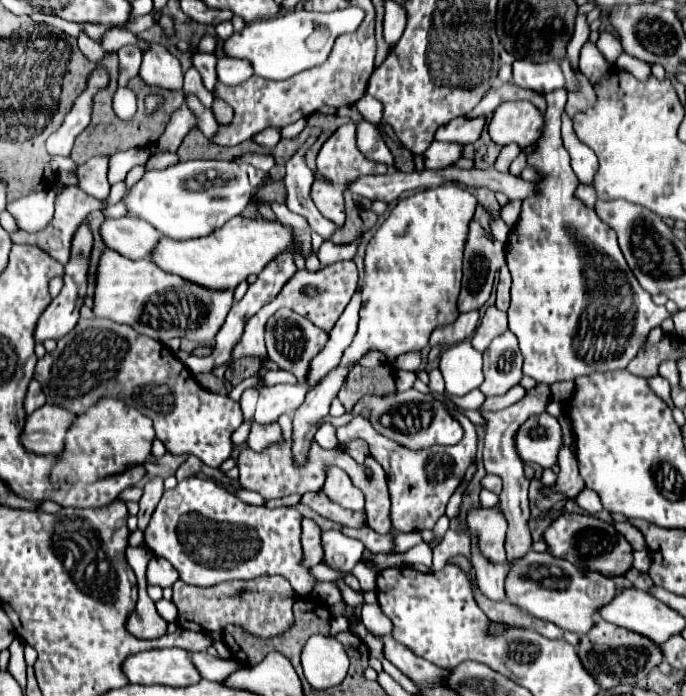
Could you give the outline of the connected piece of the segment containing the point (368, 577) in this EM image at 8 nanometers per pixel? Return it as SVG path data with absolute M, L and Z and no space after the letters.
M359 561L359 563L353 567L351 575L359 579L359 583L361 583L361 589L363 589L363 591L373 591L373 589L375 589L377 571L373 571L371 567L367 567L365 563L361 563L361 561Z

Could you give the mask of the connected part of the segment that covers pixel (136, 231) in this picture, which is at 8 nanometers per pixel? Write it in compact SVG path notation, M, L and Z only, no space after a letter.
M133 217L105 219L101 225L101 239L107 249L125 255L127 259L149 259L159 241L157 231L149 223Z

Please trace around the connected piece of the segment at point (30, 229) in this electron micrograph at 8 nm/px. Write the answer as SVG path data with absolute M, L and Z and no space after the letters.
M51 189L35 191L7 204L7 211L17 219L19 227L27 233L37 233L45 229L55 211L55 193Z

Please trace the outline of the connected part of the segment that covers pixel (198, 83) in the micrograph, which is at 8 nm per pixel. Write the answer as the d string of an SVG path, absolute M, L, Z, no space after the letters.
M191 67L191 69L185 73L183 91L185 91L185 93L195 93L195 95L201 99L201 103L205 103L207 107L211 107L211 103L213 103L213 95L211 95L209 91L205 91L203 79L201 79L201 75L199 75L199 71L197 71L195 67Z

